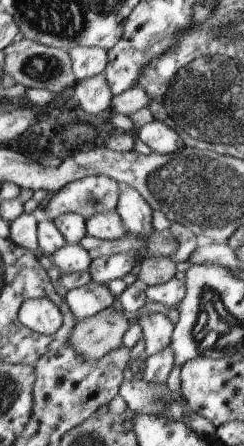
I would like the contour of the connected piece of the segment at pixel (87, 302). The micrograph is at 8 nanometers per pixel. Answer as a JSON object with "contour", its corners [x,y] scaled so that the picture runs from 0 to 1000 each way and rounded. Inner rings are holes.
{"contour":[[[365,630],[332,643],[279,650],[262,668],[303,713],[328,717],[447,688],[463,664],[430,637]]]}

